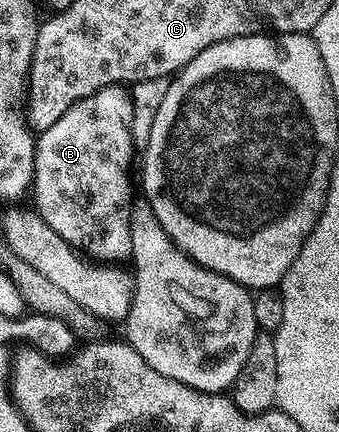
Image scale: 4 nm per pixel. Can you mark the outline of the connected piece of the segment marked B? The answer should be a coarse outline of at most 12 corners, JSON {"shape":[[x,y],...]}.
{"shape":[[111,86],[36,136],[40,219],[95,262],[132,250],[134,102]]}

